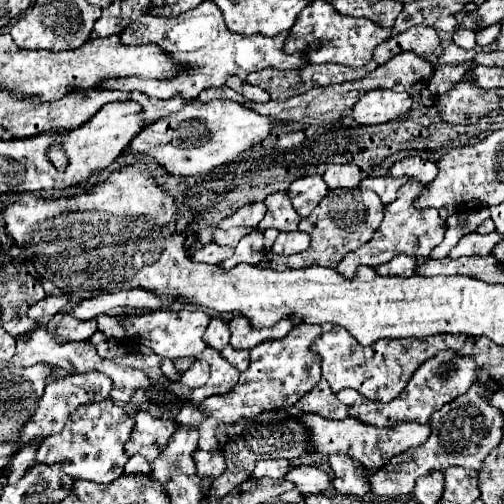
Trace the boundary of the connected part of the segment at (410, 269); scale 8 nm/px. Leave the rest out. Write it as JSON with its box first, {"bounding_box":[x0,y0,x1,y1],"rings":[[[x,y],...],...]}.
{"bounding_box":[376,257,416,277],"rings":[[[394,257],[392,261],[388,261],[388,265],[380,265],[376,267],[376,271],[380,275],[398,275],[398,277],[412,277],[416,275],[416,259],[414,257]]]}

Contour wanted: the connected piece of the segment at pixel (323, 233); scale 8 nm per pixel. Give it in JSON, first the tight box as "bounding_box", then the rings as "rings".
{"bounding_box":[276,189,384,269],"rings":[[[334,189],[328,191],[324,201],[314,209],[312,217],[300,221],[298,229],[310,235],[310,247],[304,253],[290,255],[290,257],[276,257],[280,261],[280,269],[302,269],[302,267],[332,267],[336,269],[338,263],[344,259],[346,253],[356,251],[360,245],[370,241],[380,227],[384,217],[384,205],[374,191],[362,189]]]}

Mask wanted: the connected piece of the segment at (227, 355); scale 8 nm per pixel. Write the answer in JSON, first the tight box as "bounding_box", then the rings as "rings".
{"bounding_box":[222,345,250,371],"rings":[[[228,345],[228,349],[224,349],[222,357],[224,357],[230,365],[234,365],[238,371],[246,371],[248,365],[250,365],[250,353],[248,353],[248,351],[236,351],[236,349],[232,349],[230,345]]]}

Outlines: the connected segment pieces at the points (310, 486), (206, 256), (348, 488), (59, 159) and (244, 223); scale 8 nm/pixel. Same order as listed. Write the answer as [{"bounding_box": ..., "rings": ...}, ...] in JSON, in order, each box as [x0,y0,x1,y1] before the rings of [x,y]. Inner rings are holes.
[{"bounding_box":[288,465,332,495],"rings":[[[300,465],[296,469],[292,469],[292,473],[288,473],[288,477],[292,483],[296,483],[296,487],[304,493],[304,495],[312,495],[312,493],[326,493],[332,487],[332,479],[326,471],[312,467],[312,465]]]},{"bounding_box":[192,245,234,265],"rings":[[[206,245],[202,249],[196,249],[192,253],[192,261],[200,261],[200,263],[208,263],[208,265],[220,265],[224,259],[232,257],[234,249],[228,247],[220,247],[220,245]]]},{"bounding_box":[330,453,370,497],"rings":[[[342,453],[342,455],[330,455],[330,465],[332,471],[338,471],[338,479],[334,481],[334,487],[340,495],[362,497],[370,491],[366,471],[358,461]]]},{"bounding_box":[48,141,68,171],"rings":[[[56,141],[54,145],[50,145],[50,149],[48,149],[48,161],[52,161],[52,165],[56,169],[60,169],[60,171],[68,167],[68,157],[66,157],[60,141]]]},{"bounding_box":[220,203,266,229],"rings":[[[250,203],[244,205],[242,209],[236,209],[230,217],[226,217],[220,227],[230,229],[230,227],[256,227],[266,213],[266,207],[262,203]]]}]

